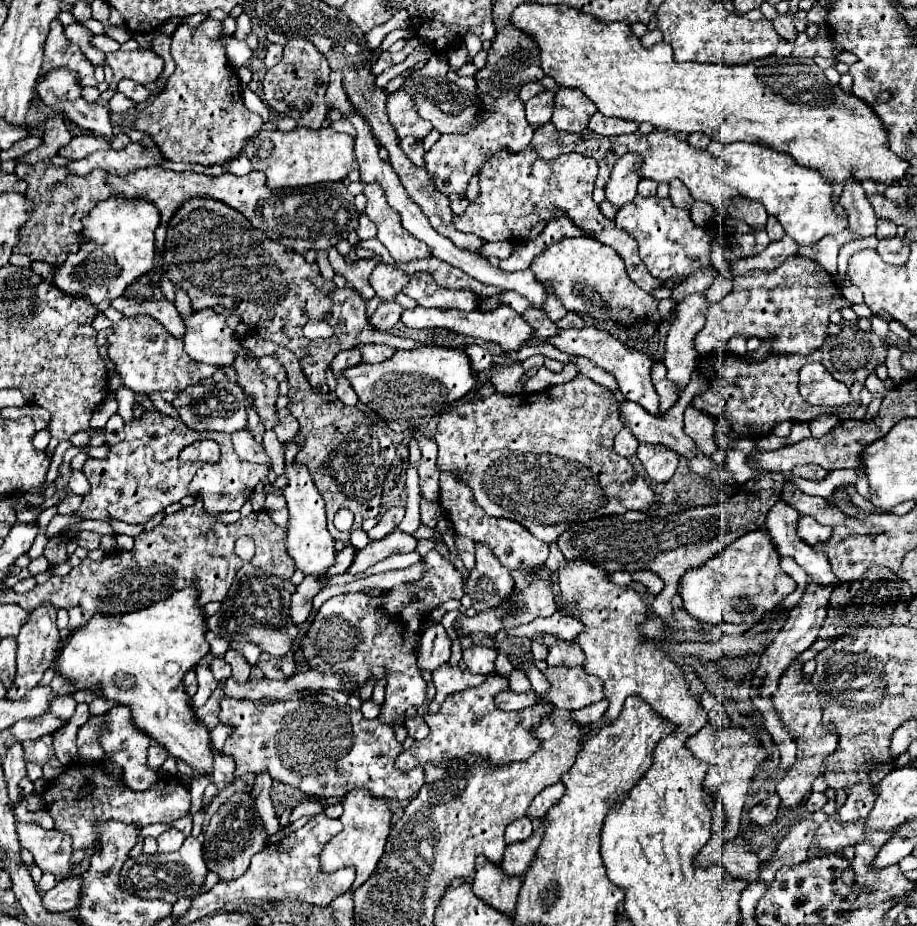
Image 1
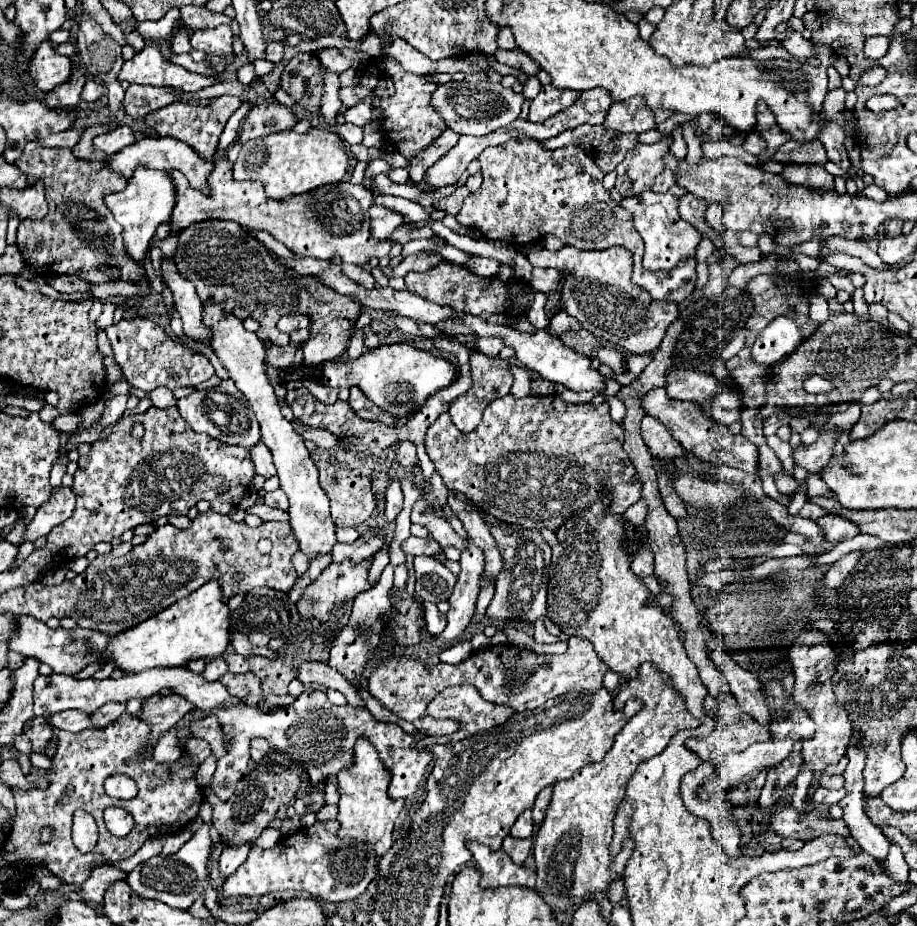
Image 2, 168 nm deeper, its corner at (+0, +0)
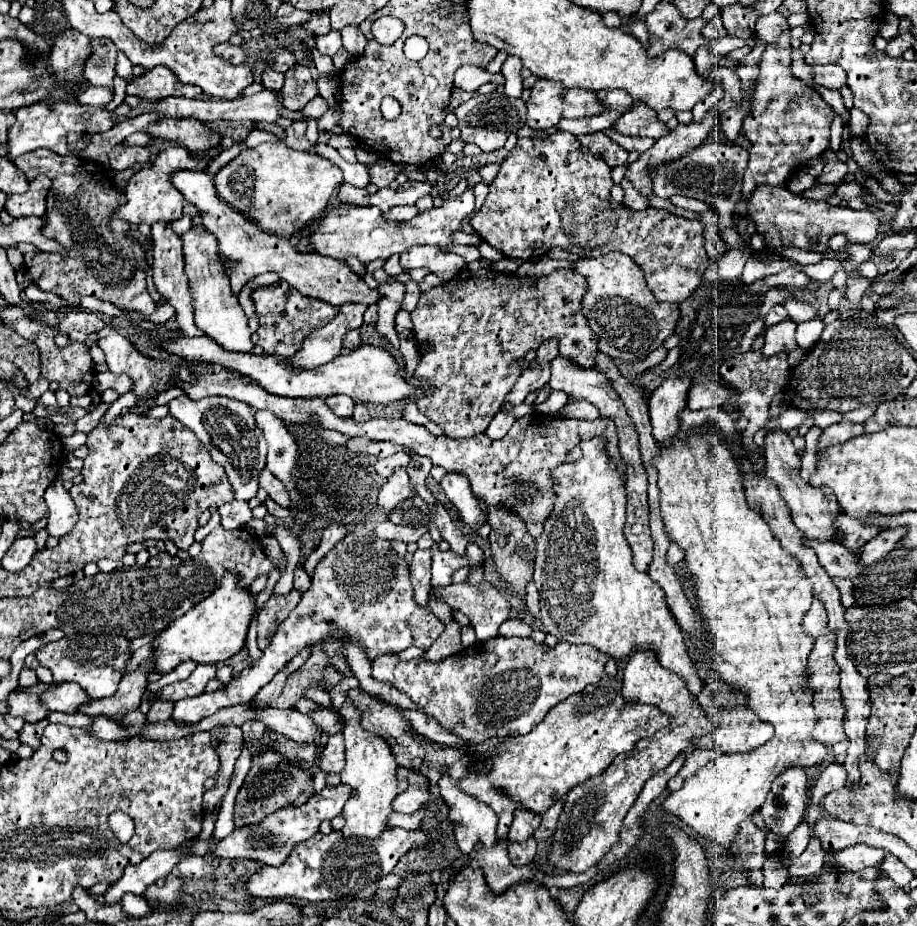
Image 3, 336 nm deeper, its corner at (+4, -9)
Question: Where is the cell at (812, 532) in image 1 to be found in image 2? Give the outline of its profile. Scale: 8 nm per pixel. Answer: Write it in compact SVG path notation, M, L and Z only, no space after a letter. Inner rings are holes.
M826 514L826 516L818 518L816 524L822 528L822 534L828 542L840 542L846 538L854 538L860 532L854 522L848 522L834 514Z

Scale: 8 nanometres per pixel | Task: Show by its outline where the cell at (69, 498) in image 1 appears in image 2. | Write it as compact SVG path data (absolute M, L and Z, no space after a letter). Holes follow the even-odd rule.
M60 486L58 490L54 490L50 500L36 510L36 516L24 528L24 542L34 542L36 538L46 536L54 526L70 518L74 506L76 506L76 494L70 488Z

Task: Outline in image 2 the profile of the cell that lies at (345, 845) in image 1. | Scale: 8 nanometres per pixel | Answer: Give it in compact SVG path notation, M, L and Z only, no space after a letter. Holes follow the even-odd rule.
M360 738L354 746L354 768L344 770L338 774L338 792L340 792L340 802L338 802L338 816L336 820L340 822L340 832L338 836L350 836L366 842L372 846L372 854L376 858L384 856L388 848L392 846L392 830L394 822L404 808L404 800L390 800L386 794L388 788L388 778L390 774L378 760L378 752L370 742Z

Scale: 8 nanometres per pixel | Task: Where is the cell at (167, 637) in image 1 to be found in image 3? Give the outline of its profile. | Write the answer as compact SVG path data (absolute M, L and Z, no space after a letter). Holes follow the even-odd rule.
M230 571L224 575L222 585L198 607L192 607L182 615L182 619L176 619L166 627L156 641L152 643L152 653L158 659L156 671L158 673L168 673L172 671L178 663L182 661L196 661L196 663L212 663L220 665L238 651L244 649L246 645L246 635L252 617L258 613L256 597L248 587L240 585L240 575L236 571Z

